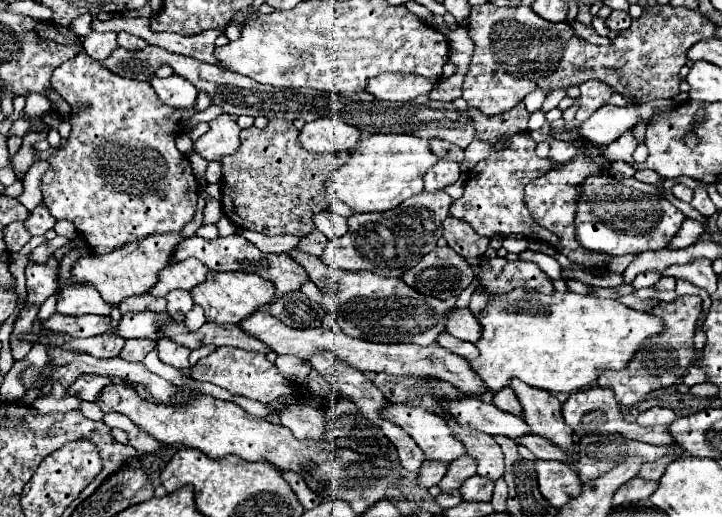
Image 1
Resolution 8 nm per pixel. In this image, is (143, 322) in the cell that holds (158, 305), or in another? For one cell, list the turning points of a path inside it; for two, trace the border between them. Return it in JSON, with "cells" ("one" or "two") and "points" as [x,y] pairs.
{"cells":"two","points":[[123,316],[127,314],[138,314],[139,312],[152,312],[155,314],[162,314],[166,312]]}

